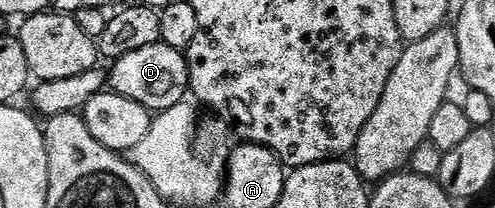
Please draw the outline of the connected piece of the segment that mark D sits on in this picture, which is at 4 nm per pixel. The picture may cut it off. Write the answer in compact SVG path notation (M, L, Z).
M161 42L144 46L144 50L132 50L132 54L124 54L113 61L111 68L114 69L108 72L109 91L132 98L132 102L140 102L140 106L152 114L172 110L172 106L187 99L190 92L190 71L185 55L179 49Z

